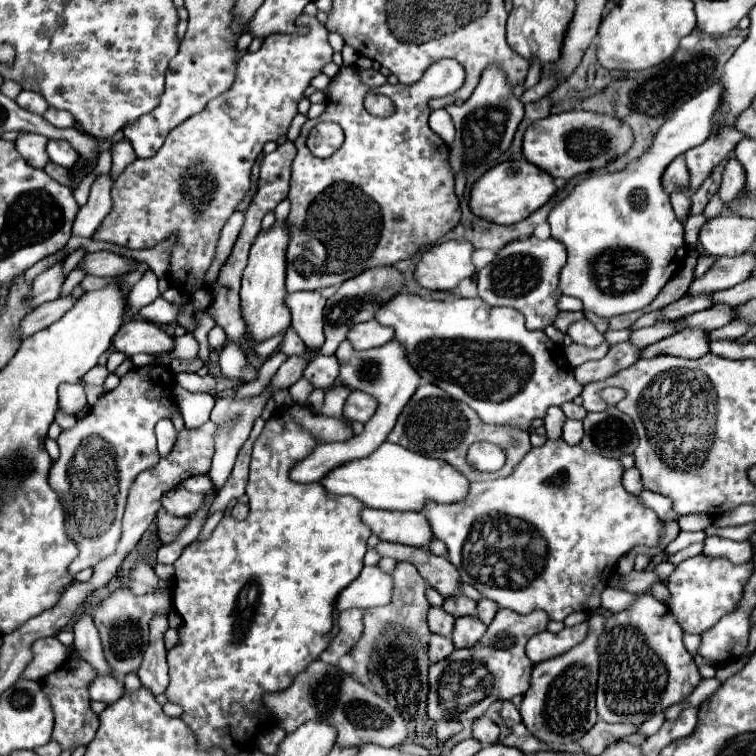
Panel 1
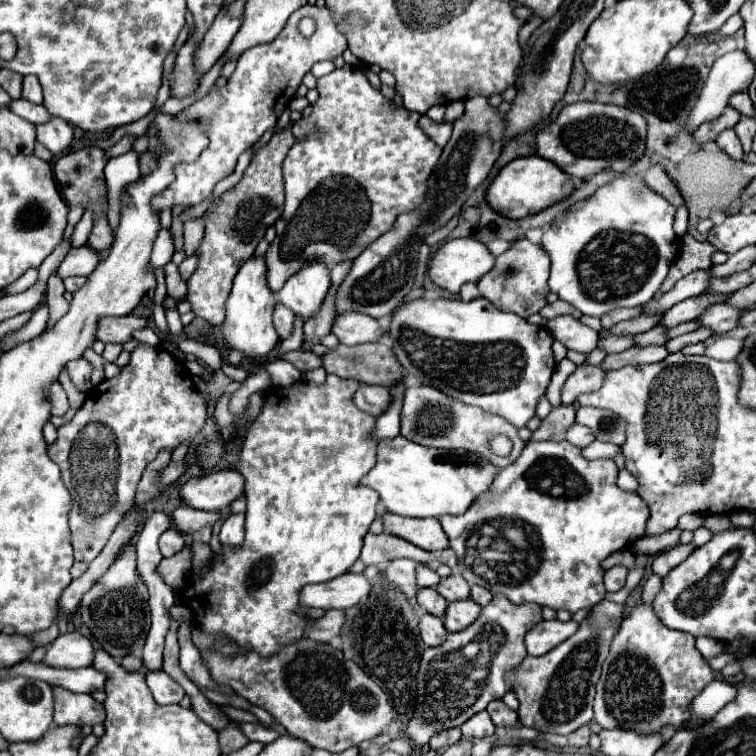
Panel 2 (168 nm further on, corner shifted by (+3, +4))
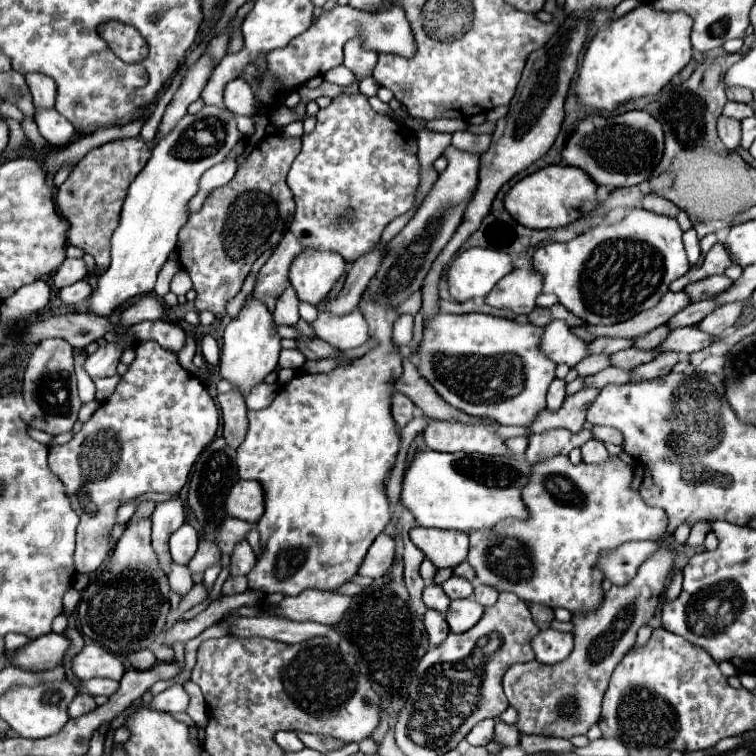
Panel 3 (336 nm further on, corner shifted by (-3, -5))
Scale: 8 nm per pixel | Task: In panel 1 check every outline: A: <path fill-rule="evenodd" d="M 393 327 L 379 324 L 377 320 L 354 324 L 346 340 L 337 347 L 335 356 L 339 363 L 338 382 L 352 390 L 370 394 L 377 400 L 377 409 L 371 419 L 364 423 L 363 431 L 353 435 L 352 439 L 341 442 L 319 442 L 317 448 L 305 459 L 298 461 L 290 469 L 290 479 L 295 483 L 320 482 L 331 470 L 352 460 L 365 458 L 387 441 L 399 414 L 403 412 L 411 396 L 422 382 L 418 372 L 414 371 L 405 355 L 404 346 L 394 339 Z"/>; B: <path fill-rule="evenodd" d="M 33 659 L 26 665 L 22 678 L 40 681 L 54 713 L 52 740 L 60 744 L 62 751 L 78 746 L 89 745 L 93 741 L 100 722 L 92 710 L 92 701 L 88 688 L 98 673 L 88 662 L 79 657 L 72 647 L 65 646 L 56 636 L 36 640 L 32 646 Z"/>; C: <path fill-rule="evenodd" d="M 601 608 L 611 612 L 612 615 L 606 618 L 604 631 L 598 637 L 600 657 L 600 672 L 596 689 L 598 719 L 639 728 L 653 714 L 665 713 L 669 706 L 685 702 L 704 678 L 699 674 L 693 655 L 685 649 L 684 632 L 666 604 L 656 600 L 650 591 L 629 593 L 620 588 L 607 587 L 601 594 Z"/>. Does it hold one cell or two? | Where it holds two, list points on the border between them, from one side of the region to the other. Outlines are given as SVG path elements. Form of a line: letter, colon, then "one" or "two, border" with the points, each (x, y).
A: two, border (346, 338), (356, 349), (366, 349), (382, 345), (393, 339)
B: two, border (73, 650), (60, 668), (47, 674), (40, 681)
C: two, border (650, 595), (641, 594), (624, 609), (612, 613)

